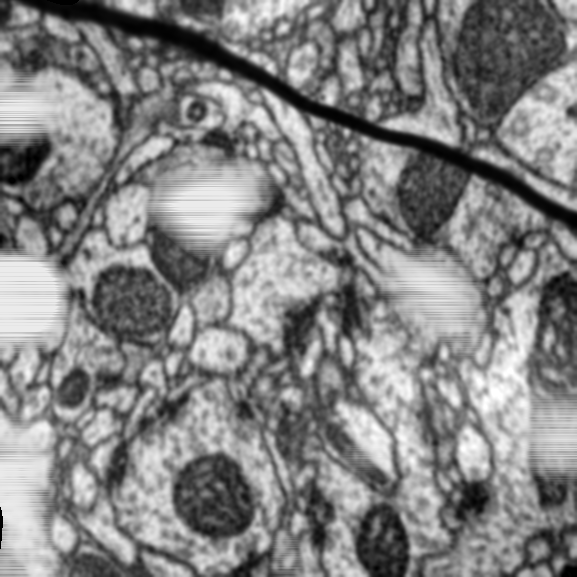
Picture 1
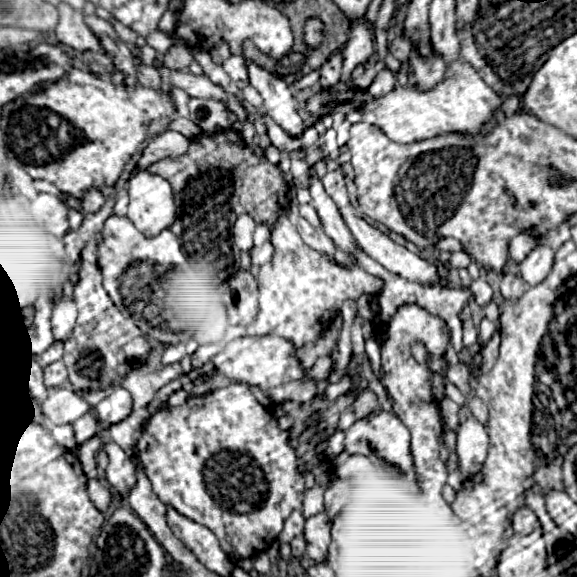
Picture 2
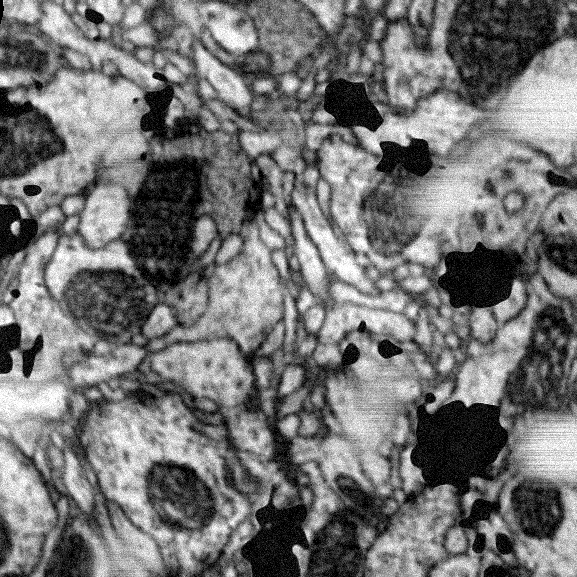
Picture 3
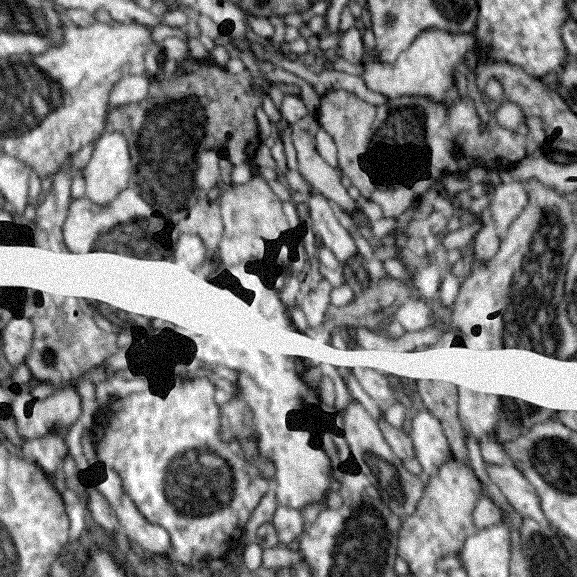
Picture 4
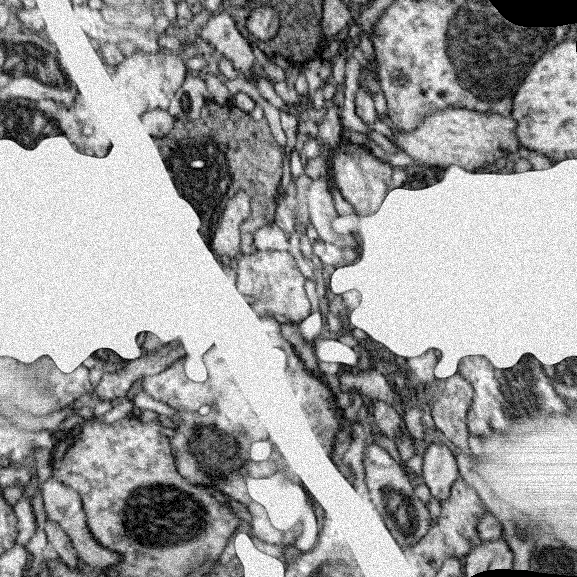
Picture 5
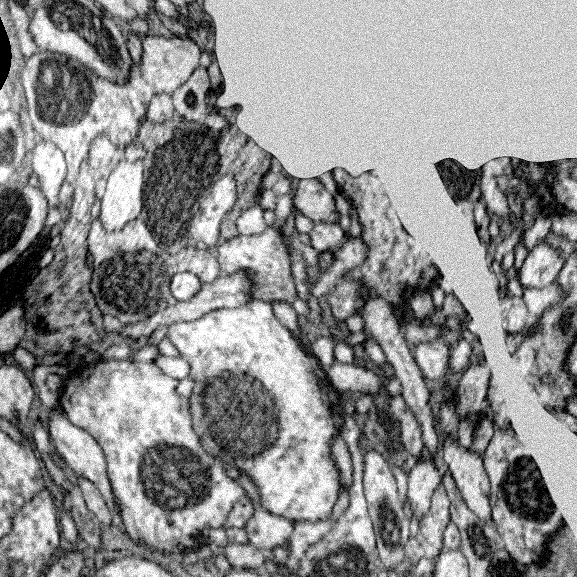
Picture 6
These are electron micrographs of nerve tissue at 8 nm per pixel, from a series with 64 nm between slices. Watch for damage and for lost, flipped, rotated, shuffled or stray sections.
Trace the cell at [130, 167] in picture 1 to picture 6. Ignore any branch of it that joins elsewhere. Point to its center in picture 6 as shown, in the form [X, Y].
[162, 109]

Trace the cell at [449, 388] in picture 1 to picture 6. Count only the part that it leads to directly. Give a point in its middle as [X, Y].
[433, 357]

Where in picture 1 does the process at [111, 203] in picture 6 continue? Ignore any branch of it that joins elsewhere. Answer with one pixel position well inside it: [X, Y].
[128, 208]

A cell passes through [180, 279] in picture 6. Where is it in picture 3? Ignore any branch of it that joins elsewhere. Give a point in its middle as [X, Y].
[161, 320]

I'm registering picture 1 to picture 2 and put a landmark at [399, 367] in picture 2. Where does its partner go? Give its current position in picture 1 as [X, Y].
[376, 365]

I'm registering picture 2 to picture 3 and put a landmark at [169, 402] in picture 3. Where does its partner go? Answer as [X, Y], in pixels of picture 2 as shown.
[232, 398]

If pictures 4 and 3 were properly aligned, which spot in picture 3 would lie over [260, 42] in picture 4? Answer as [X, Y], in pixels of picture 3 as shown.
[257, 97]

